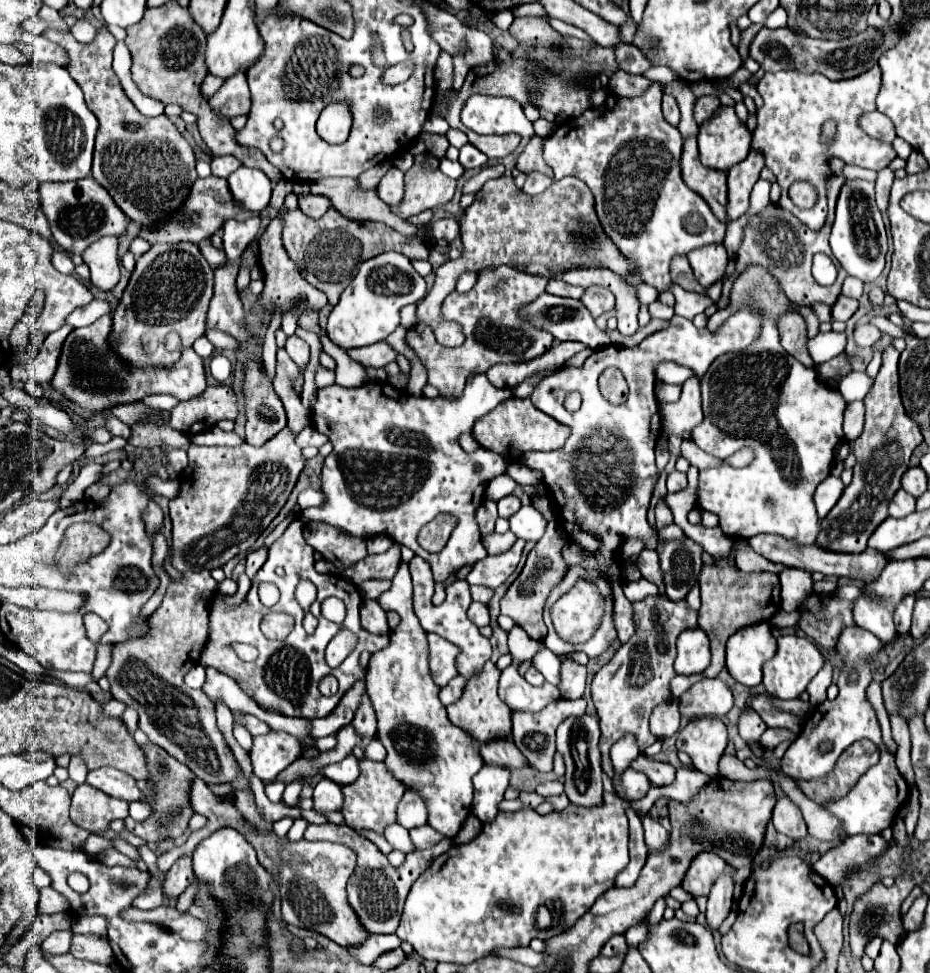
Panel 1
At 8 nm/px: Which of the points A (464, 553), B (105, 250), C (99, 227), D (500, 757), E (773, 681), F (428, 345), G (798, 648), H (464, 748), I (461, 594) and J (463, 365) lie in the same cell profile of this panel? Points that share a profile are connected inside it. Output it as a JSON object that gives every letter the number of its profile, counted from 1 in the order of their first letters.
{"A":1,"B":2,"C":3,"D":4,"E":5,"F":6,"G":5,"H":7,"I":8,"J":6}

